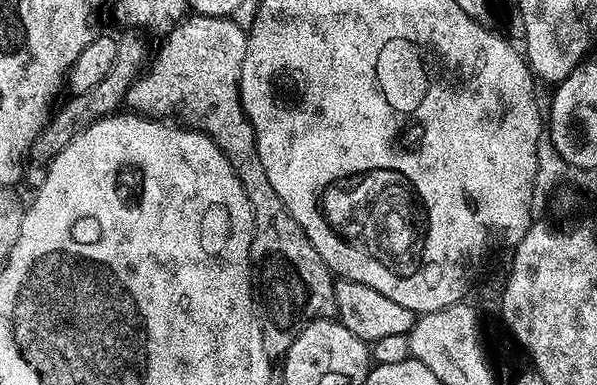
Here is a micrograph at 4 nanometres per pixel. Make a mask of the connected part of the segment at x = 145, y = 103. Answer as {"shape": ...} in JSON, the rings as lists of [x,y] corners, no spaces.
{"shape":[[[187,16],[161,38],[162,46],[159,47],[158,54],[149,58],[148,64],[128,87],[125,104],[139,115],[155,119],[173,119],[183,126],[206,133],[232,163],[254,212],[250,264],[256,278],[256,289],[260,294],[260,305],[264,310],[264,347],[270,358],[282,359],[285,358],[288,347],[292,347],[292,343],[298,338],[298,332],[308,322],[325,318],[335,312],[336,277],[324,263],[324,259],[320,259],[316,247],[312,247],[312,239],[308,239],[300,223],[292,219],[288,207],[284,207],[280,195],[276,195],[276,187],[272,187],[272,183],[268,181],[268,171],[264,171],[264,163],[260,163],[254,128],[242,106],[242,64],[246,54],[246,35],[247,30],[239,27],[229,16]]]}

